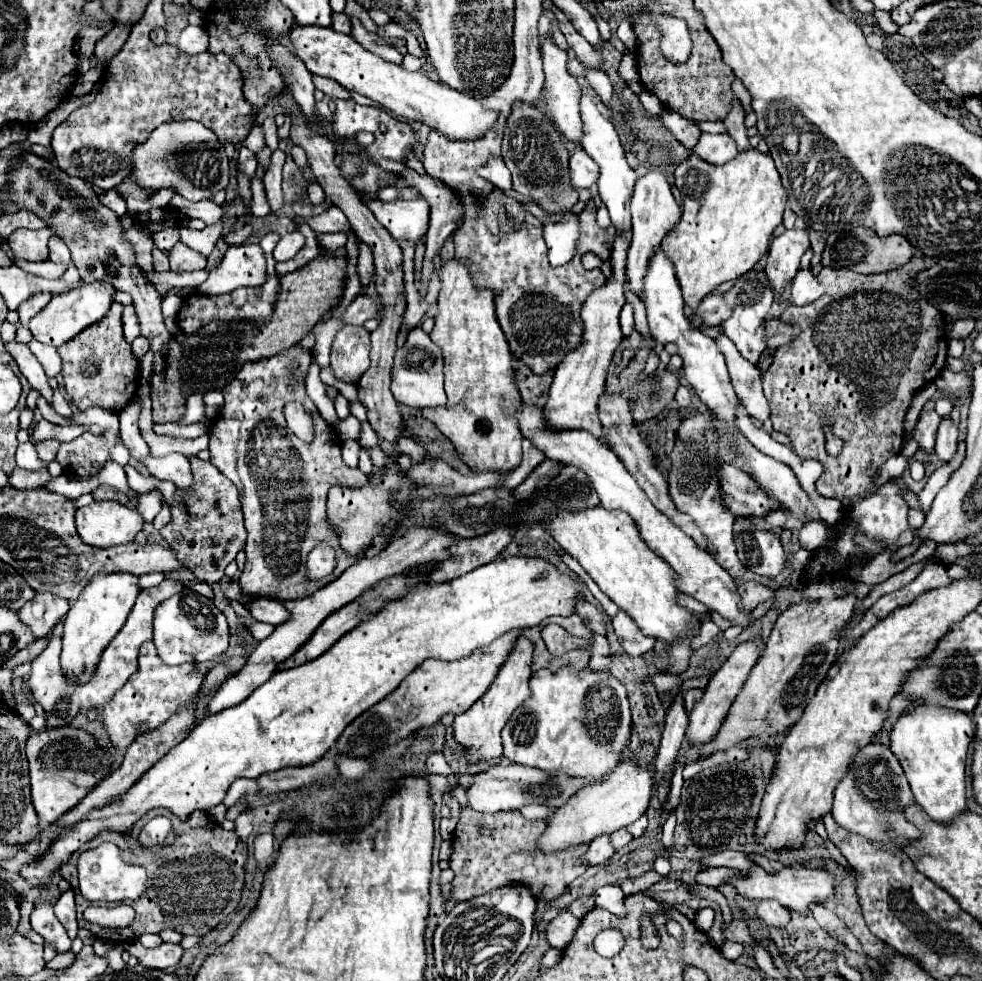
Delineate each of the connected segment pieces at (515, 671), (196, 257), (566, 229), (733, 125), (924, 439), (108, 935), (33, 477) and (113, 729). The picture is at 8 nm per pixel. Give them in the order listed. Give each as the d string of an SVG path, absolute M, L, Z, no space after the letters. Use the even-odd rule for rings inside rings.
M517 637L509 659L505 659L505 665L501 665L501 671L497 673L493 685L485 691L483 697L477 699L477 703L467 709L465 713L457 715L453 721L453 735L455 739L469 749L467 759L469 761L479 761L479 759L493 759L503 753L501 747L501 729L505 727L507 719L511 713L525 701L529 699L529 679L531 679L531 657L533 657L533 641L527 637Z
M179 241L169 251L169 263L171 263L171 271L199 271L207 267L207 257L189 249Z
M567 215L563 223L545 223L543 225L545 243L549 249L549 263L561 267L571 261L575 255L577 243L577 215Z
M733 97L731 111L729 111L729 115L723 119L723 123L725 123L725 127L727 127L727 133L733 135L733 139L737 141L737 149L739 149L739 151L751 149L749 137L747 137L747 129L745 129L745 125L743 125L743 119L745 119L743 107L741 107L739 99Z
M931 411L931 413L923 413L915 425L915 429L907 435L907 438L913 439L919 443L919 447L925 451L925 453L933 453L933 447L935 447L935 433L937 433L937 427L941 423L941 417Z
M163 809L177 831L177 841L171 847L169 859L159 857L147 849L141 849L135 841L127 845L129 861L139 863L147 869L149 875L149 889L137 901L125 901L135 909L135 919L125 929L107 929L83 919L83 911L91 905L87 899L81 897L77 887L77 875L63 875L73 891L77 903L77 919L79 925L93 931L95 937L105 941L135 941L143 933L159 933L163 929L175 929L183 935L207 935L215 929L227 915L231 915L239 901L241 891L245 885L245 861L247 861L247 843L237 837L235 831L225 831L215 819L205 811L193 811L191 817L185 821L177 815Z
M43 467L39 471L25 471L25 469L15 469L11 475L9 475L9 485L15 487L15 489L41 489L49 483L51 475L49 471Z
M151 641L143 643L139 653L139 671L133 677L129 677L125 687L121 687L115 693L115 697L109 703L105 703L103 709L99 711L99 717L111 739L111 745L117 751L125 751L127 745L131 745L133 739L137 737L137 731L156 729L179 709L179 705L183 707L185 703L193 703L193 697L201 687L205 669L207 667L203 663L199 663L199 669L195 663L169 667L157 657L155 645Z

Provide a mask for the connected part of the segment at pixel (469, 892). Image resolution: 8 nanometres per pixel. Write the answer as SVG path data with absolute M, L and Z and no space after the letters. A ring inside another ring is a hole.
M461 785L451 791L461 805L461 817L453 833L453 855L449 859L451 869L455 873L453 879L453 899L467 901L477 895L491 893L493 889L521 883L525 885L535 899L551 901L559 897L569 883L579 877L587 865L581 865L579 859L587 851L587 845L571 847L563 853L541 853L535 847L537 837L545 829L545 821L527 821L519 815L519 811L499 811L493 815L483 815L467 807L465 793ZM481 829L493 829L491 835L483 835Z

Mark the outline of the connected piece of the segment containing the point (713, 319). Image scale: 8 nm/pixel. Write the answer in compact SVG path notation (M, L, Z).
M721 293L719 295L707 295L699 307L693 311L691 317L701 317L703 327L715 327L721 321L725 321L731 315L731 309L725 305Z

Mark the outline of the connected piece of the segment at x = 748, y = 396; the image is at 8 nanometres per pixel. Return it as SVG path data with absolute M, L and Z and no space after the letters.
M719 333L715 337L715 343L721 349L721 353L725 355L733 387L735 387L743 407L747 409L747 413L751 417L755 417L757 421L769 419L769 405L767 405L767 401L763 397L763 391L761 391L761 371L759 371L759 367L745 361L745 357L741 357L741 353L733 345L733 341L729 341L729 337L725 337L723 333Z

